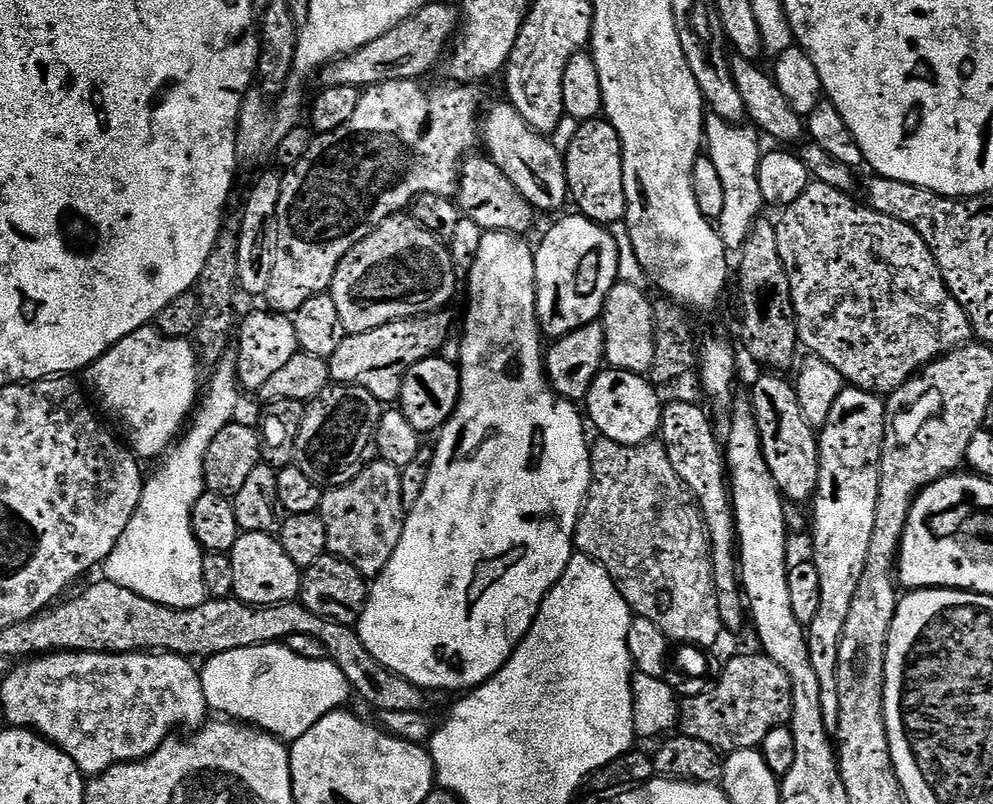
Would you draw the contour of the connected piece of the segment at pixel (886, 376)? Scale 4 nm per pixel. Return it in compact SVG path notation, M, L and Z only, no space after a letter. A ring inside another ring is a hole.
M811 181L805 190L783 209L783 214L776 224L778 248L784 261L787 281L790 282L790 298L793 299L794 314L797 320L797 334L799 343L811 355L825 360L838 374L844 377L851 387L876 394L891 394L901 387L921 369L927 367L934 360L944 357L953 349L967 345L973 339L970 318L966 310L952 297L950 290L943 281L939 266L930 247L911 226L896 217L887 216L876 211L871 206L863 206L844 194L840 189L828 182Z

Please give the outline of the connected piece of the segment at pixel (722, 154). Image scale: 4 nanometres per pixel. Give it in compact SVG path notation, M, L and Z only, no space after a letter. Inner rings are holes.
M712 112L705 117L705 143L706 152L711 162L718 170L720 182L722 182L722 190L724 190L724 208L718 219L718 231L725 243L730 248L733 247L734 238L736 236L736 214L740 209L752 217L757 219L764 208L764 201L761 196L758 184L758 170L762 157L762 149L760 150L760 132L758 128L745 124L746 126L734 126L726 122L723 115Z

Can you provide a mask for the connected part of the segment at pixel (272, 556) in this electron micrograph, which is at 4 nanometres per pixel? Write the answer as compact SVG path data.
M243 532L236 539L230 553L232 559L232 588L235 599L253 606L286 604L295 601L300 595L301 569L297 568L290 554L275 535Z

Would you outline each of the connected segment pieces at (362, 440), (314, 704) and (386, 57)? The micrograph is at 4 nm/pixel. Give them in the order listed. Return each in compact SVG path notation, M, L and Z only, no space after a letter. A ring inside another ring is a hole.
M360 390L352 399L337 408L336 415L328 420L325 428L310 448L312 460L299 465L302 474L310 477L314 484L337 488L339 484L350 482L366 470L366 466L377 459L378 426L382 415L382 403L373 392Z
M280 642L259 644L256 647L220 652L209 657L203 663L204 668L202 666L200 670L200 681L207 707L229 719L261 728L286 742L297 740L302 734L306 734L314 723L341 705L339 703L342 698L339 692L349 691L350 685L343 670L330 658L306 658L288 647L290 646Z
M427 3L415 15L408 17L398 27L392 28L381 38L367 43L358 51L341 59L342 80L332 80L334 65L321 69L320 80L325 87L350 85L372 87L382 81L421 79L440 60L448 40L460 26L460 12L446 4Z

